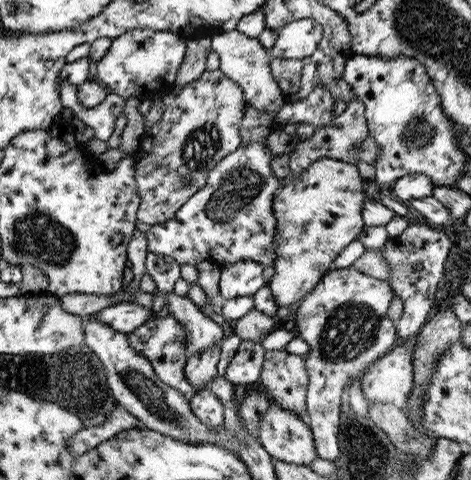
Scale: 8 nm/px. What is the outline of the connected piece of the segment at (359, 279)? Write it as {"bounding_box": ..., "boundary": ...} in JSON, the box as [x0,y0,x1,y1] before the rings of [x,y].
{"bounding_box":[294,267,399,462],"boundary":[[[352,267],[329,270],[315,284],[297,305],[294,312],[296,336],[307,343],[309,351],[304,358],[305,371],[308,377],[305,394],[305,410],[298,418],[305,421],[313,437],[317,458],[333,462],[337,459],[337,426],[339,426],[339,402],[341,391],[347,379],[359,378],[363,370],[373,364],[377,358],[385,355],[389,348],[399,342],[394,321],[387,318],[387,308],[393,297],[389,283],[354,271]]]}

